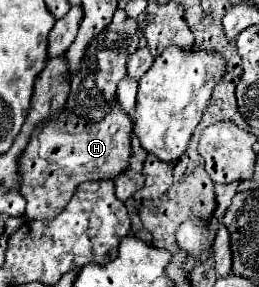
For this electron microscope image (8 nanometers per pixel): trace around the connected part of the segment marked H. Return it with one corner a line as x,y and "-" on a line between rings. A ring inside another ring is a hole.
116,103
112,111
98,123
86,123
84,119
66,113
66,109
50,119
46,125
32,133
30,145
20,155
20,195
26,199
26,219
52,219
56,217
76,187
84,181
114,179
128,167
130,159
130,133
132,119
-
46,127
46,137
44,137

